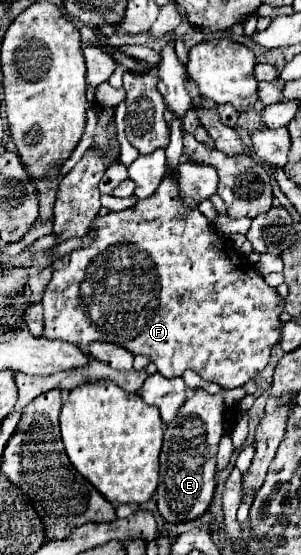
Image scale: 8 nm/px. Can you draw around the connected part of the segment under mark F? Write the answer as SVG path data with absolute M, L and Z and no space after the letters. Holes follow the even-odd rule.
M166 172L162 184L158 186L156 194L148 200L138 200L136 206L122 210L122 212L110 212L106 216L98 216L94 218L94 224L98 226L96 238L88 248L78 248L74 252L70 252L68 256L64 256L62 260L56 260L54 266L54 276L50 280L50 284L46 286L44 298L42 298L42 308L44 308L44 332L42 338L48 340L66 340L78 348L86 348L92 342L112 342L118 346L124 346L126 350L130 350L134 356L142 354L148 356L158 372L166 378L172 376L182 376L184 370L194 370L196 374L200 374L204 380L208 382L216 382L222 388L238 388L244 386L248 380L252 380L254 376L258 376L270 358L270 350L272 346L278 342L280 338L280 312L284 310L284 298L276 292L276 288L268 286L264 282L264 278L254 270L254 266L248 262L246 256L238 254L236 248L232 248L230 240L220 238L216 232L212 232L212 226L208 222L208 218L200 212L200 210L184 210L184 204L180 204L180 184L176 182L176 172ZM156 248L168 248L166 258L164 254L160 258L156 258Z

